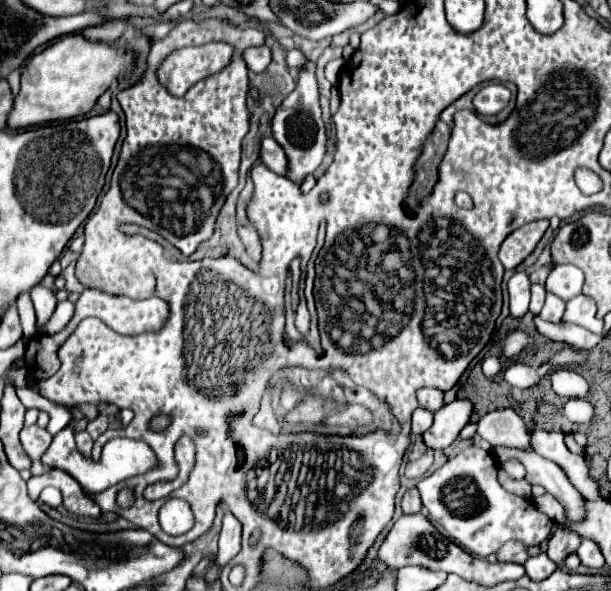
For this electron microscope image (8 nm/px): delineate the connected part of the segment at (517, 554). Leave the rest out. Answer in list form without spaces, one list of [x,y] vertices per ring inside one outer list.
[[[507,541],[499,551],[497,559],[499,561],[511,561],[511,563],[525,563],[527,561],[527,547],[521,541]]]

